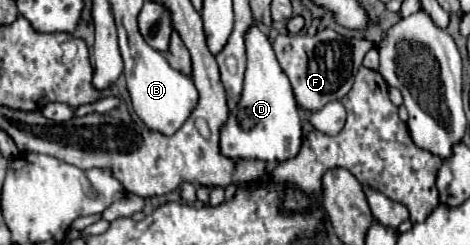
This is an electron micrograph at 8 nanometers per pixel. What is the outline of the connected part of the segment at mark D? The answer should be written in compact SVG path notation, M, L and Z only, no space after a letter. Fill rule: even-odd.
M252 23L244 35L246 41L246 77L238 107L220 129L220 153L228 159L258 159L268 165L292 159L302 145L300 109L290 91L282 67L276 61L270 39Z

